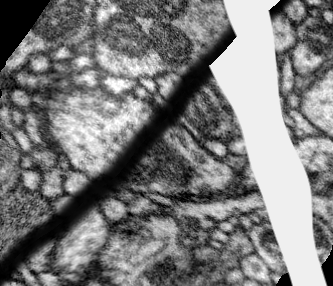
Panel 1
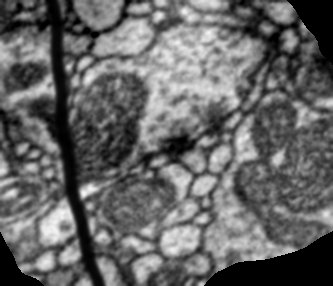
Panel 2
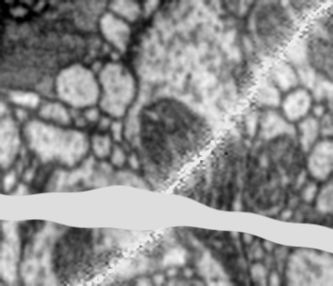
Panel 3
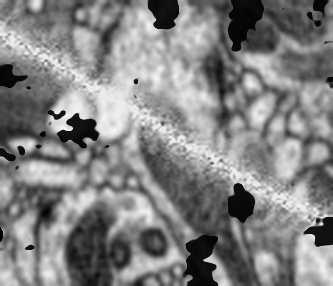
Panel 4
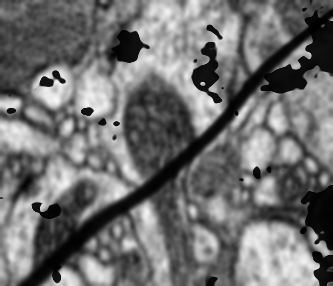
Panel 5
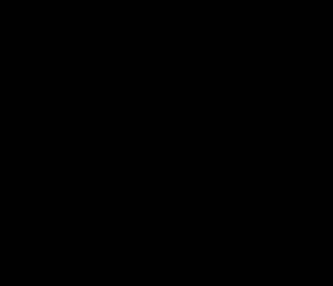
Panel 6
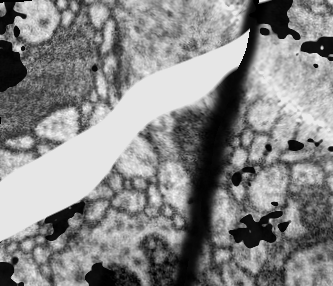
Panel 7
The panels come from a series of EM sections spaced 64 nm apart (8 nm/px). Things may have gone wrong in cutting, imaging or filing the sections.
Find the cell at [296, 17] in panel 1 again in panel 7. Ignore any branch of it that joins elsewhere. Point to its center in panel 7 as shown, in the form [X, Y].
[306, 175]

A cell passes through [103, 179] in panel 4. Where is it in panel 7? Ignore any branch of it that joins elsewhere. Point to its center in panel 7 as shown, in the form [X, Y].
[134, 202]

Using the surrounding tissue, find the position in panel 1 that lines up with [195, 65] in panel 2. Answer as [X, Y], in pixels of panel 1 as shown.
[110, 140]

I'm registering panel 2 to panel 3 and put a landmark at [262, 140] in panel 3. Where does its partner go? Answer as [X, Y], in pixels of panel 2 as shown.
[150, 180]

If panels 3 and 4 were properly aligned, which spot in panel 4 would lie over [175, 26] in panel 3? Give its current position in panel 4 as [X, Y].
[144, 27]

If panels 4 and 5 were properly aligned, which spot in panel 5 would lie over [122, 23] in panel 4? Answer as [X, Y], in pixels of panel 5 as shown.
[146, 15]

